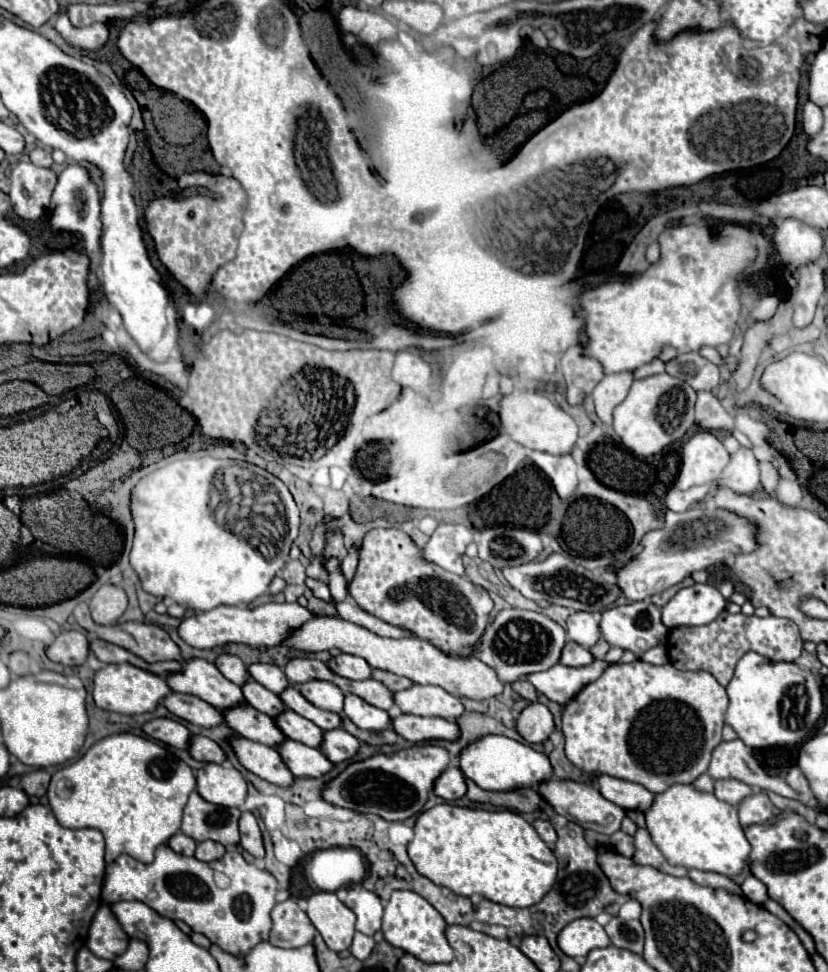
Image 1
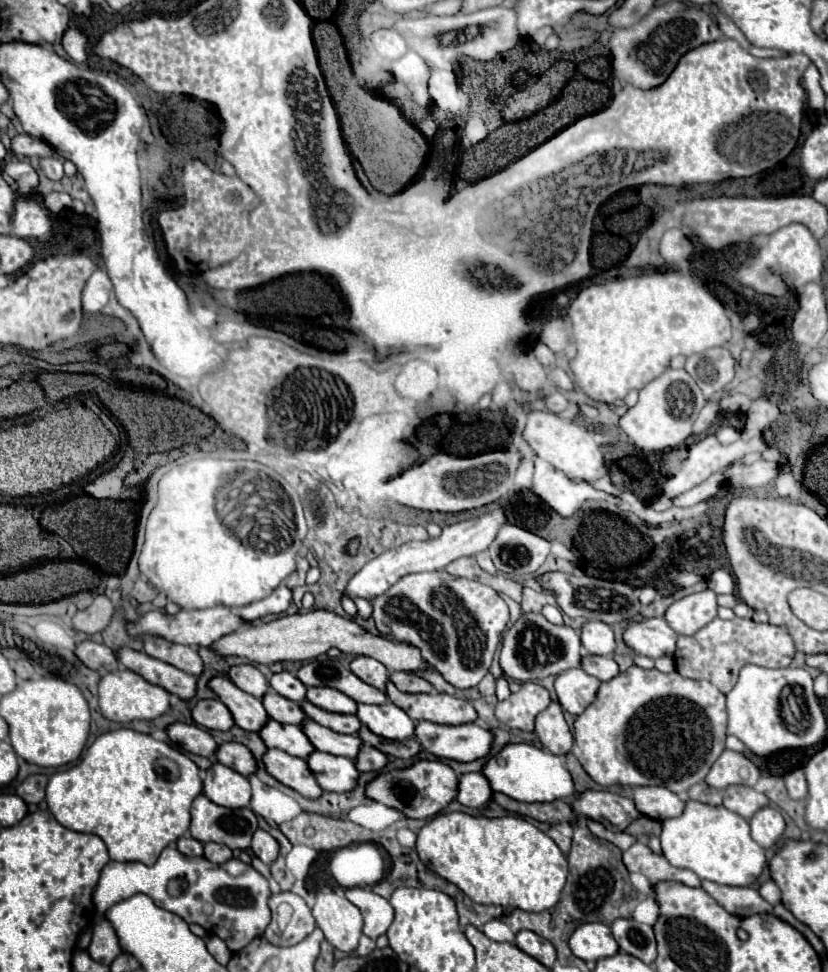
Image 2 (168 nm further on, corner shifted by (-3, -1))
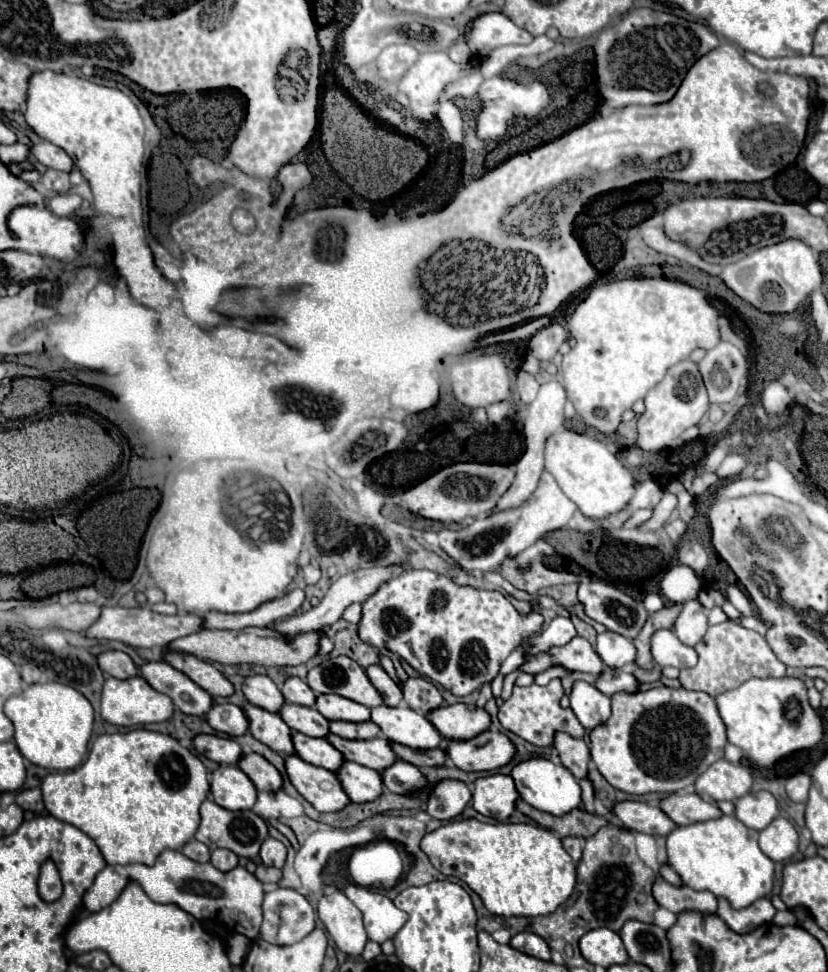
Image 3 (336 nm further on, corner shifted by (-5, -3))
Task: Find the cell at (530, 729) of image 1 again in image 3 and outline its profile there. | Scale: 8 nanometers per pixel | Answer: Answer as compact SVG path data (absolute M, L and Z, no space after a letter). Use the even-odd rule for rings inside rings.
M555 732L553 736L553 746L559 752L561 764L573 772L573 776L579 780L579 786L583 790L583 808L591 814L595 814L593 806L593 786L587 780L587 760L589 760L589 748L583 740L573 738L565 732Z

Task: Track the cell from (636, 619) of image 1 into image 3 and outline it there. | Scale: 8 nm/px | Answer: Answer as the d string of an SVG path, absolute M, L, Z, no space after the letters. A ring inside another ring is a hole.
M657 630L651 636L651 656L661 668L675 666L681 670L697 664L697 652L685 646L673 630Z

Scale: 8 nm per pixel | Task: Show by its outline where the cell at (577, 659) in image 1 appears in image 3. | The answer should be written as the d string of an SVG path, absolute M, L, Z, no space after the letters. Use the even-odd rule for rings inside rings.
M603 666L603 672L597 676L595 686L607 696L611 696L615 692L637 692L637 688L639 688L635 676L629 670L607 668L607 666Z

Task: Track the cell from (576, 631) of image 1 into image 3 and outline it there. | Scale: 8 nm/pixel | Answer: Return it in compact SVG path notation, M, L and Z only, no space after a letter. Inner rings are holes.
M611 630L597 634L595 650L609 668L623 668L623 666L635 662L635 658L637 658L637 650L635 650L633 642Z

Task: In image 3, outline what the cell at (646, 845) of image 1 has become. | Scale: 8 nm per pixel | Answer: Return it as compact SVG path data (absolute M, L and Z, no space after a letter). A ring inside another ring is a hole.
M661 876L655 878L653 898L659 906L679 914L681 910L697 910L713 914L717 910L717 898L713 892L699 892L687 886L673 886L665 882Z

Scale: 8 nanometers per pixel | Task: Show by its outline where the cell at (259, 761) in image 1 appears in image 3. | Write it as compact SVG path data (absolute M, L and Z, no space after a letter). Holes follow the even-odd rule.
M287 756L285 770L297 792L319 812L337 812L351 802L331 770L307 764L299 756Z

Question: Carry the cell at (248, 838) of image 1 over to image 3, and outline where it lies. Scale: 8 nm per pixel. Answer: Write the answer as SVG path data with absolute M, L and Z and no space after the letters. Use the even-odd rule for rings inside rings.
M267 838L261 844L261 852L259 852L261 860L265 866L273 866L273 868L283 868L285 864L285 856L287 856L287 848L275 840L275 838Z

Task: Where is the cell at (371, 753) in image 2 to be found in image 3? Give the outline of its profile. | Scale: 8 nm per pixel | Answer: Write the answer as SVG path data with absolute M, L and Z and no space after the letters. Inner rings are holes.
M397 760L395 764L391 764L391 768L385 768L381 772L381 780L391 792L397 792L397 794L407 794L425 784L423 774L413 764L403 760Z

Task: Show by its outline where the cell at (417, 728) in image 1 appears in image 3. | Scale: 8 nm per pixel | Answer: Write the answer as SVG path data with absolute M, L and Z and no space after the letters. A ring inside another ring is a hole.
M495 728L483 732L483 736L475 736L475 740L467 740L467 744L455 744L455 740L445 742L445 752L451 762L465 772L495 770L505 766L515 754L515 746L509 738Z

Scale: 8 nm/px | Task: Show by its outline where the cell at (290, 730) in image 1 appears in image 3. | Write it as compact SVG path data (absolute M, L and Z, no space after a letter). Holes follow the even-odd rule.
M335 734L325 736L333 748L337 748L345 760L357 762L361 766L373 768L377 772L391 766L397 756L389 748L387 738L371 738L371 740L343 740Z

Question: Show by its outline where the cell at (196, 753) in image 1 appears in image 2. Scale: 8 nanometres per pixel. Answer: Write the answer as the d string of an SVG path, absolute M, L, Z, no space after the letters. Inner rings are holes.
M225 742L217 748L217 760L233 770L237 770L243 776L249 776L253 772L257 772L257 760L251 754L251 750L243 744L237 742Z

